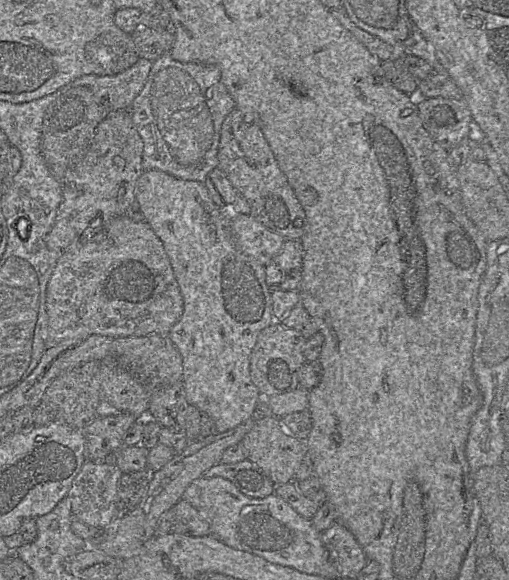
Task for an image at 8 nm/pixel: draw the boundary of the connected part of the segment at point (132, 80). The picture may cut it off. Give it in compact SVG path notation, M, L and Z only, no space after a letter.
M140 57L137 63L115 75L84 75L69 82L61 89L61 94L71 87L88 87L96 96L103 96L110 109L128 109L142 91L152 67L152 61Z

